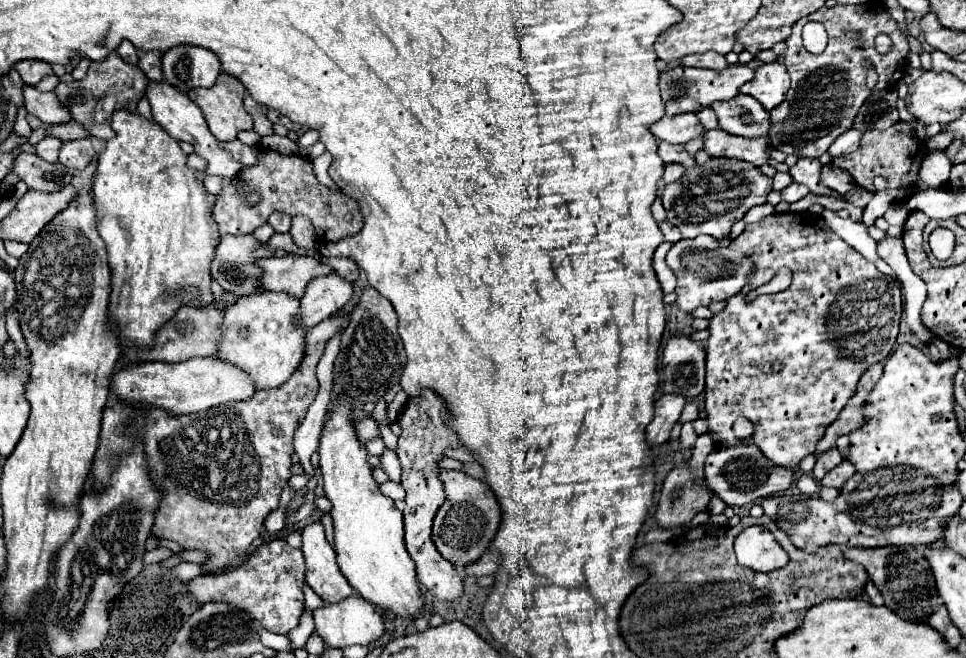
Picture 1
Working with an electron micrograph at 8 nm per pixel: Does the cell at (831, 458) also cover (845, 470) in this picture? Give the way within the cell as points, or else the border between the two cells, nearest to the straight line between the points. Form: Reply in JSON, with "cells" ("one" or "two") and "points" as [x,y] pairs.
{"cells":"two","points":[[819,481],[844,459]]}

